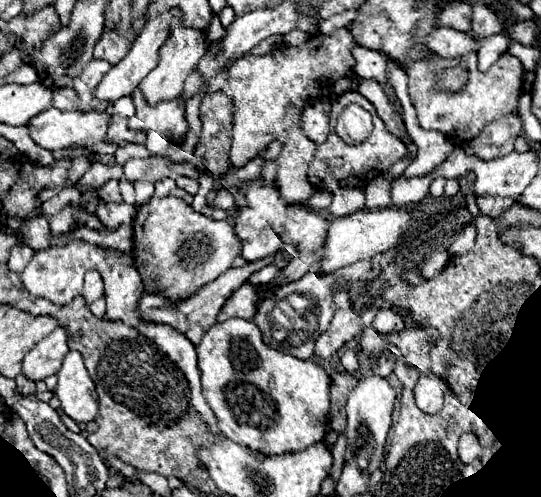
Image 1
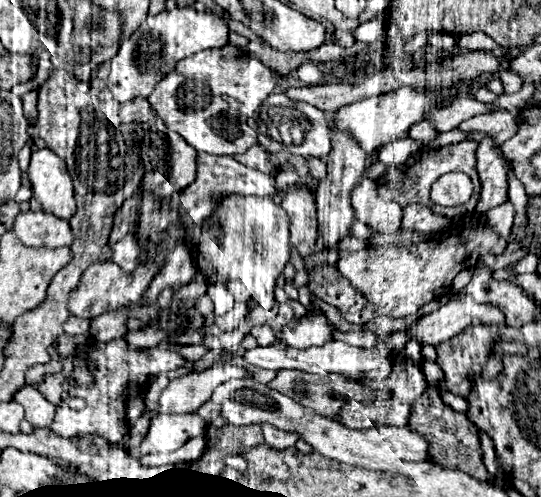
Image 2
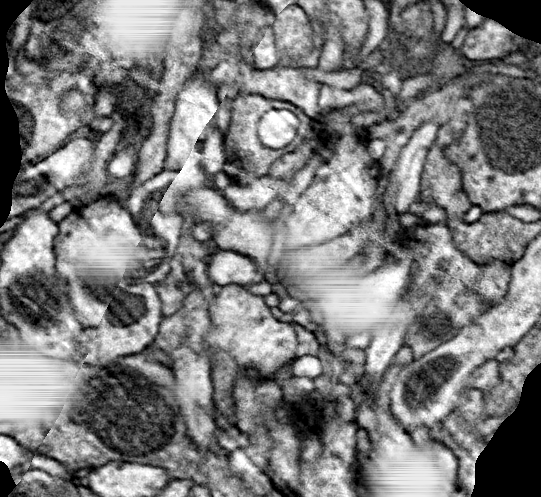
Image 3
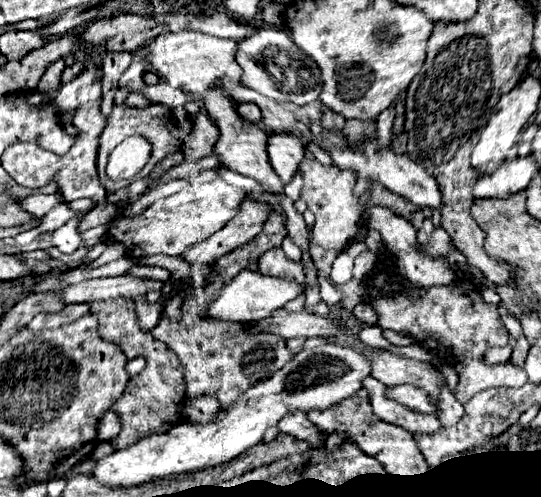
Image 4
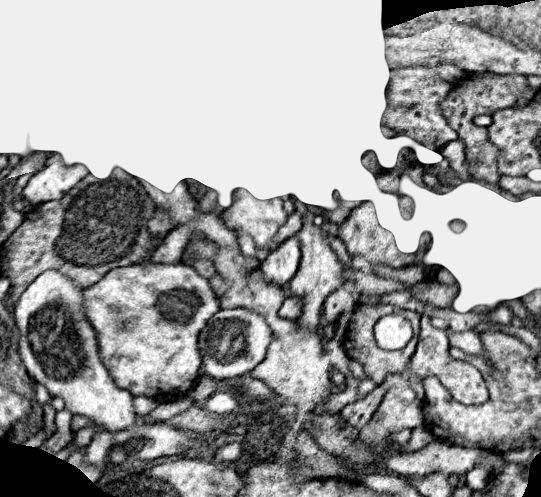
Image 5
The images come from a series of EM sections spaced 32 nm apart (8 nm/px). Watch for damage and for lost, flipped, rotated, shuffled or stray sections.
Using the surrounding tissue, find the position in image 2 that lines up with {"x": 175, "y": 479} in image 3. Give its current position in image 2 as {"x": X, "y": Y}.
{"x": 67, "y": 225}

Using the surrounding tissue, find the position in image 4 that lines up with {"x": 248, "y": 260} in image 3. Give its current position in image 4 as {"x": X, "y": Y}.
{"x": 272, "y": 165}

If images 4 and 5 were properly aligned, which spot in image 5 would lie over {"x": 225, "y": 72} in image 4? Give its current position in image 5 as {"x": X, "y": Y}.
{"x": 281, "y": 349}

